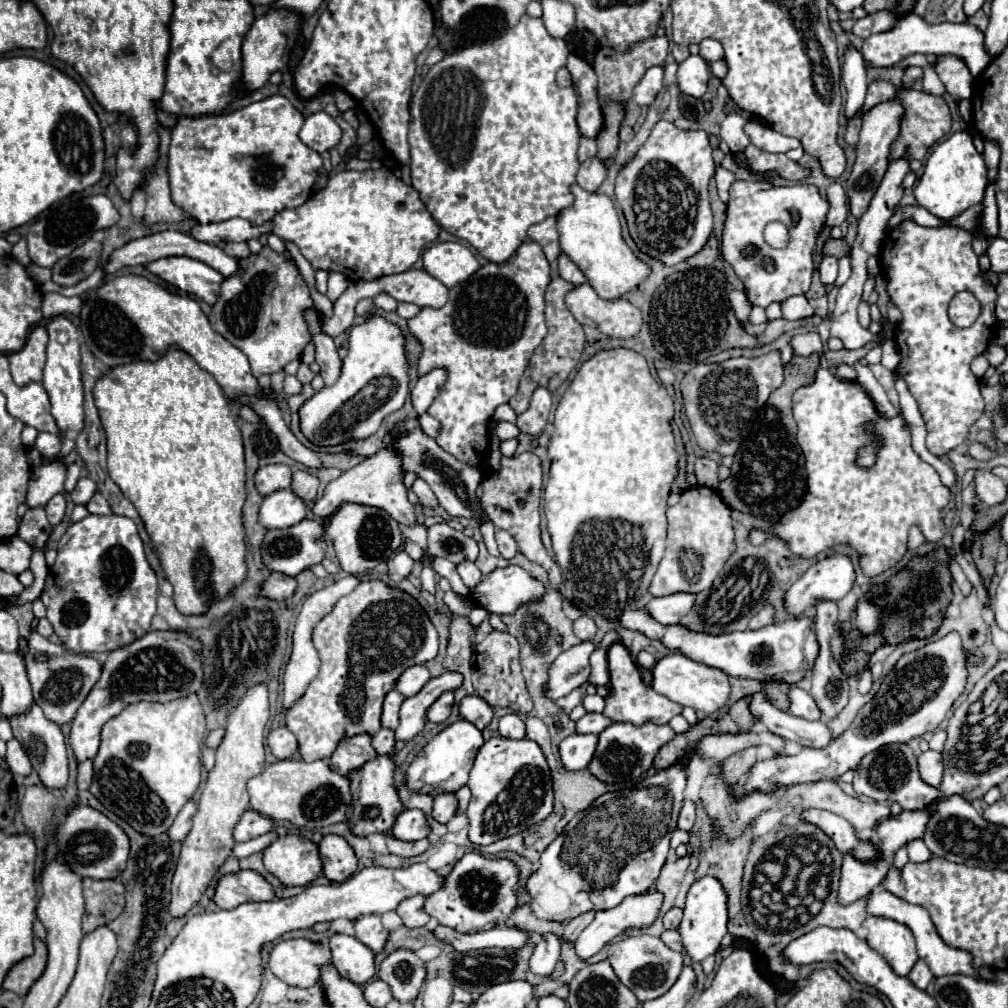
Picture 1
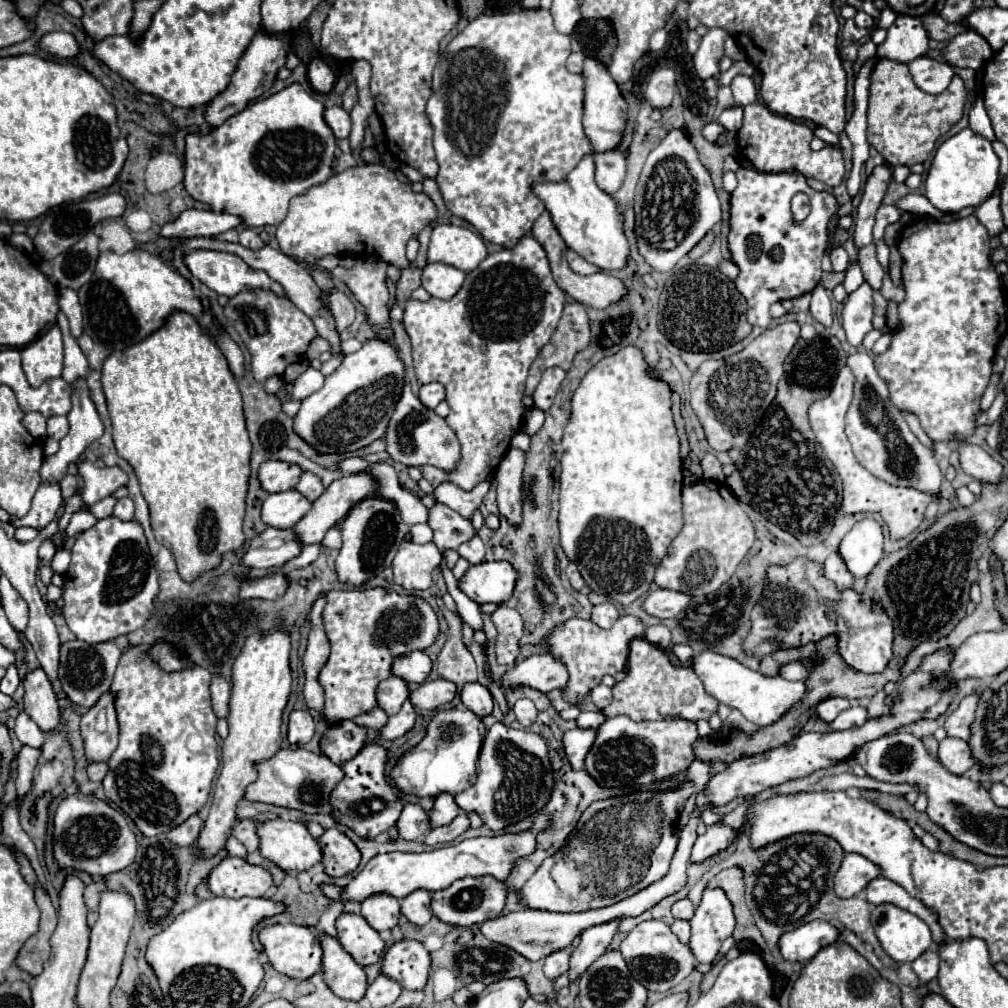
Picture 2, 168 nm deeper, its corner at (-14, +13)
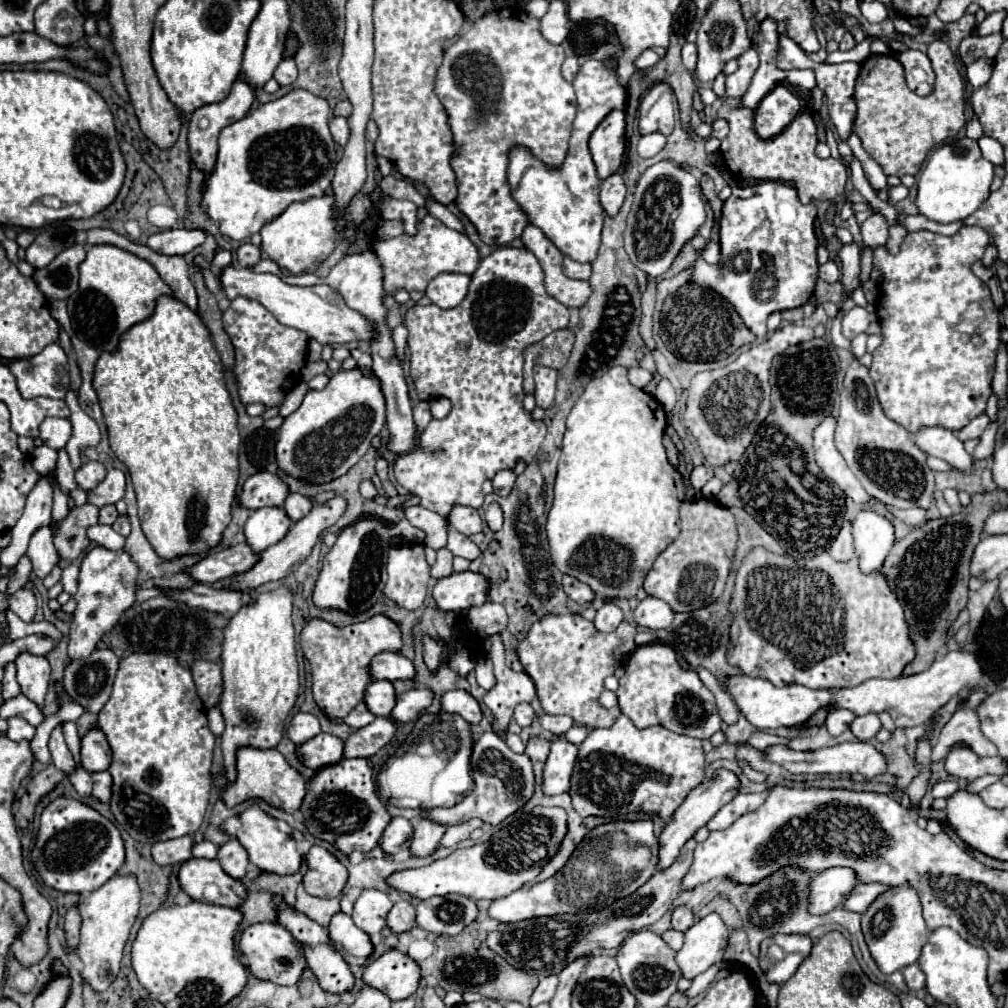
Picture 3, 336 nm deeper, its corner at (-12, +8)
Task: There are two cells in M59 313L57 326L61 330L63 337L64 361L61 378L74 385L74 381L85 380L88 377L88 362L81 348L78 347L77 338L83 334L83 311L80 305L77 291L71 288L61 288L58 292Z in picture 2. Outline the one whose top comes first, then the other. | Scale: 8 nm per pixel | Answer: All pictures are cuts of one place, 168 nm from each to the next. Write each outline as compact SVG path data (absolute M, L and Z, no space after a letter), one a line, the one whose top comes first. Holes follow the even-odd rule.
M61 288L58 292L59 311L68 318L72 336L77 339L83 334L83 311L77 291L71 288Z
M59 311L57 326L61 330L63 337L64 361L61 378L74 385L74 381L85 380L88 377L88 362L81 348L76 343L77 340L72 336L69 328L68 318L63 312Z

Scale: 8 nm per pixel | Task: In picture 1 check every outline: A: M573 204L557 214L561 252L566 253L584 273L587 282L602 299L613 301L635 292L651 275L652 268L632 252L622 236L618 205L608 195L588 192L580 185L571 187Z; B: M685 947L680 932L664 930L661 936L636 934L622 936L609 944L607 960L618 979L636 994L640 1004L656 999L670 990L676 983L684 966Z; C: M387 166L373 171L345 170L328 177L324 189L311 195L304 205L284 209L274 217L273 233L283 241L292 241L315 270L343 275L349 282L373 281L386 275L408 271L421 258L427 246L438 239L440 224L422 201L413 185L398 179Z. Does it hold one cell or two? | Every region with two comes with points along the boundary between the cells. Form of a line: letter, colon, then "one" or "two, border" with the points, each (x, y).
A: one
B: two, border (661, 936), (660, 938), (670, 948), (682, 954)
C: one

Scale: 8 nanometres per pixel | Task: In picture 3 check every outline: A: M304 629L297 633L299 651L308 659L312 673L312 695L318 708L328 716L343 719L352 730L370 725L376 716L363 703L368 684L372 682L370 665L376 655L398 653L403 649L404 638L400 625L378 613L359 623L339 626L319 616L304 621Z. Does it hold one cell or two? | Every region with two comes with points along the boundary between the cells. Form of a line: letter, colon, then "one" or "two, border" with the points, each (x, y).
A: two, border (362, 702), (359, 702), (342, 718)

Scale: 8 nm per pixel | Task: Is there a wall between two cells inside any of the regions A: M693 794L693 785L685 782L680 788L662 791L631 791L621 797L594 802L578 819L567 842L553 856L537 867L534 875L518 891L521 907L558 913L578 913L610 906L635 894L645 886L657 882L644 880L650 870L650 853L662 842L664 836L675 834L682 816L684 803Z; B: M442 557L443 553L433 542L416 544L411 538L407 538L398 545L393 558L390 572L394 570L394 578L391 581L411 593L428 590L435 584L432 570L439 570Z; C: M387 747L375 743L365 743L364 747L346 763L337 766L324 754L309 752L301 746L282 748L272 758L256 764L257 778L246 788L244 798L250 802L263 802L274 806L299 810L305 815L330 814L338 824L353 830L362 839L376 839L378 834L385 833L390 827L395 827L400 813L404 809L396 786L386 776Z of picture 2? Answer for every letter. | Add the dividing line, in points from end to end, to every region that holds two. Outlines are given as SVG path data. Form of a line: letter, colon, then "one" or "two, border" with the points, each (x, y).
A: one
B: one
C: two, border (340, 766), (343, 776), (329, 793), (329, 813)

